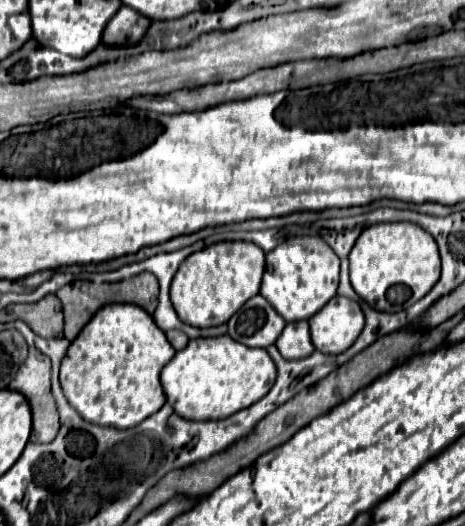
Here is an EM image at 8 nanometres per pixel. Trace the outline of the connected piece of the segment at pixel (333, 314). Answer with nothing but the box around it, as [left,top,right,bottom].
[310,296,364,354]

